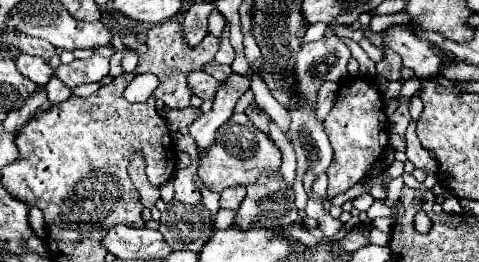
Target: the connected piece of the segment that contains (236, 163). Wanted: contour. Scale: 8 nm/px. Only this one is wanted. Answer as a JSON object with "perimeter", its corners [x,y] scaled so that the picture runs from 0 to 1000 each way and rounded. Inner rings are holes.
{"perimeter":[[[503,431],[486,439],[457,492],[457,508],[449,515],[449,553],[441,553],[441,569],[432,569],[432,584],[420,599],[411,660],[441,729],[461,737],[466,721],[491,706],[516,714],[532,698],[541,668],[574,660],[574,645],[582,637],[587,637],[587,576],[574,561],[570,538],[557,531],[553,508],[545,508],[532,477],[524,477],[511,431]]]}

